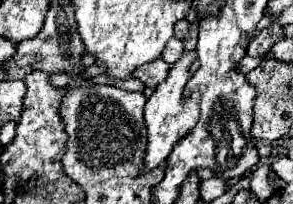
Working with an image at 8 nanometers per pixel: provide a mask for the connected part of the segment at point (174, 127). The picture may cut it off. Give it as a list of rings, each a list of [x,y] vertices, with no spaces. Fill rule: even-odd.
[[[198,20],[192,24],[190,28],[190,36],[186,38],[186,52],[184,56],[172,66],[168,78],[154,90],[154,94],[148,98],[146,106],[144,106],[144,122],[146,122],[146,130],[148,130],[148,146],[146,146],[146,156],[144,156],[144,166],[142,166],[142,172],[150,172],[154,168],[158,168],[164,158],[168,158],[168,150],[172,150],[172,146],[184,136],[188,134],[188,130],[192,126],[196,126],[196,118],[200,116],[200,110],[198,110],[198,102],[196,98],[182,98],[182,92],[184,92],[184,86],[190,78],[190,72],[188,72],[188,66],[194,62],[196,58],[196,36],[198,36]]]

